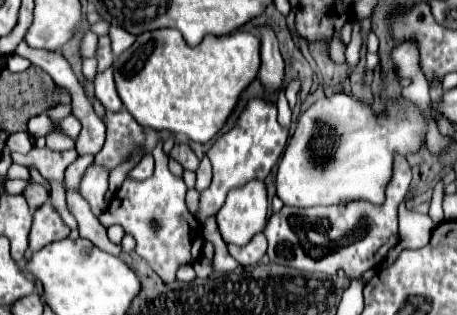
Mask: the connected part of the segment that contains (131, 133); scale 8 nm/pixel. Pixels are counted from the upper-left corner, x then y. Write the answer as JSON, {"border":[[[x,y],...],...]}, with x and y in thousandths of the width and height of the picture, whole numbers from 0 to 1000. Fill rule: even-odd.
{"border":[[[274,346],[260,359],[230,359],[225,390],[234,403],[234,448],[230,448],[225,473],[208,492],[208,517],[225,524],[234,537],[247,537],[260,517],[278,511],[282,486],[300,460],[317,460],[317,473],[326,486],[339,467],[348,435],[357,435],[357,441],[370,435],[370,422],[361,422],[361,416],[344,422],[344,416],[313,410]]]}

